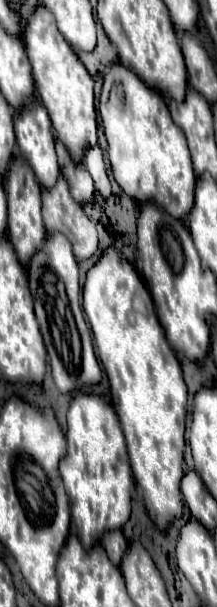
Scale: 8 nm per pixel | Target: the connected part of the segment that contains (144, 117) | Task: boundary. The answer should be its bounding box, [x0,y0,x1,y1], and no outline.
[100,63,196,219]

